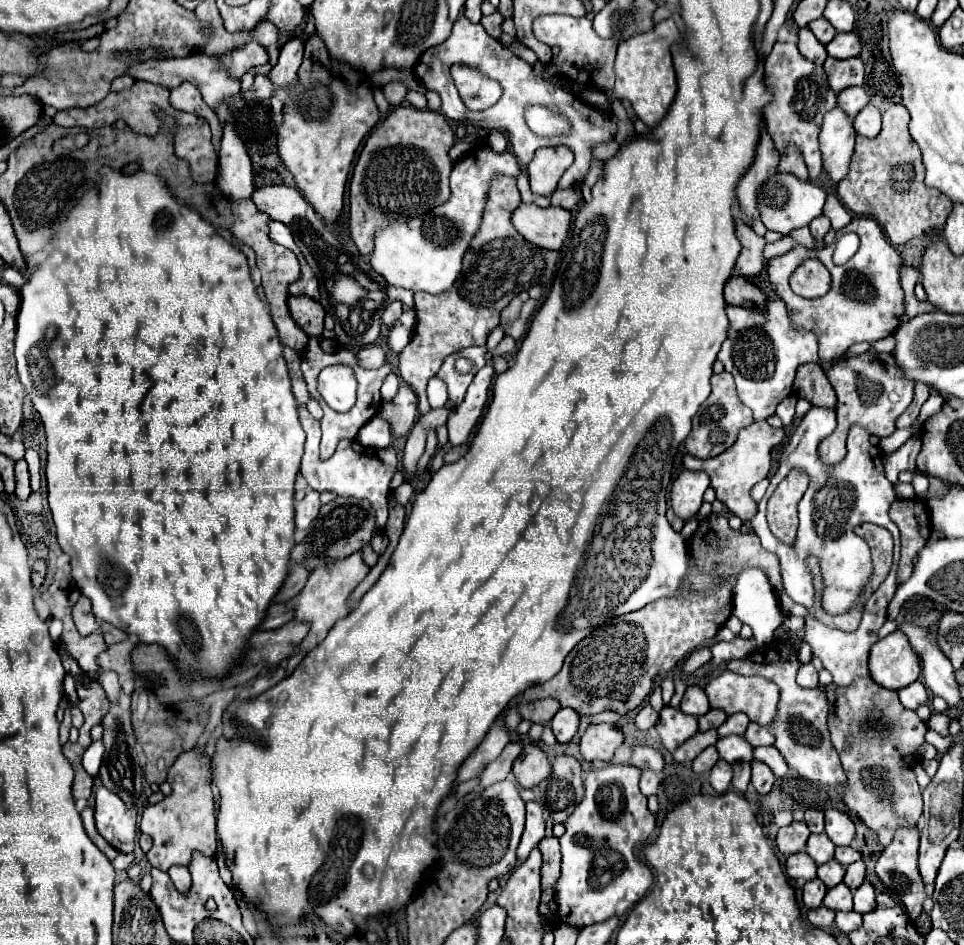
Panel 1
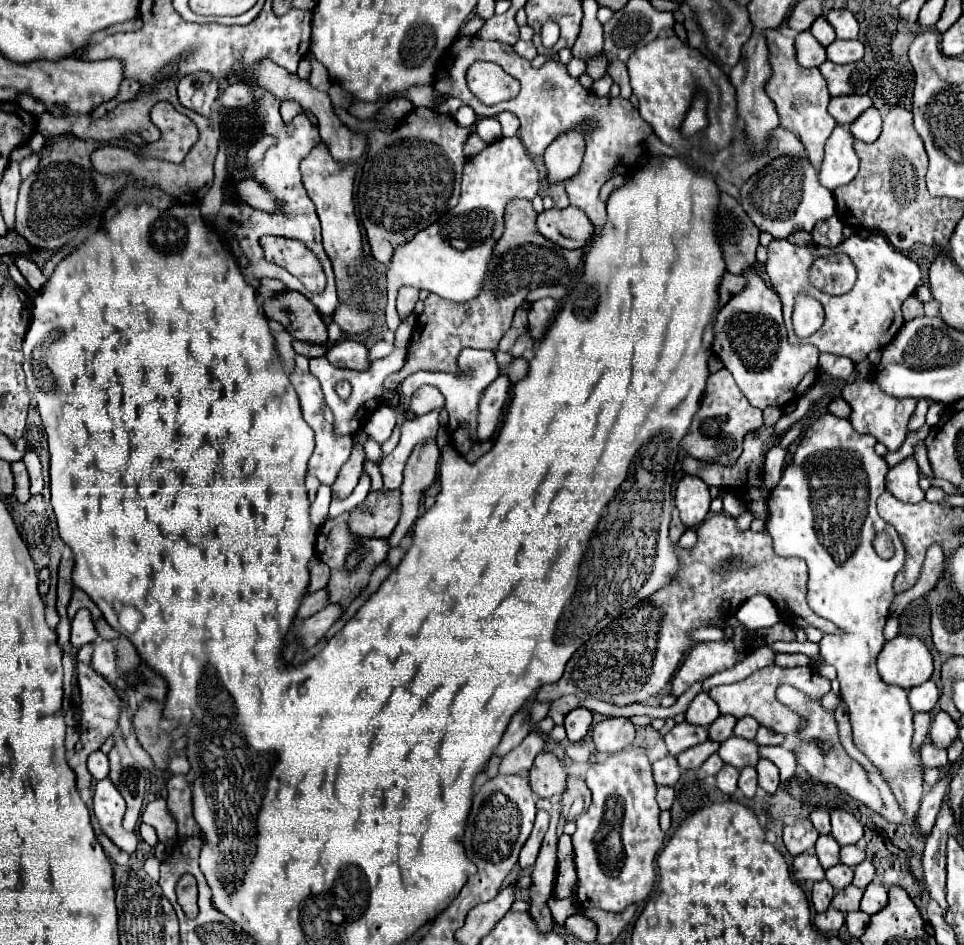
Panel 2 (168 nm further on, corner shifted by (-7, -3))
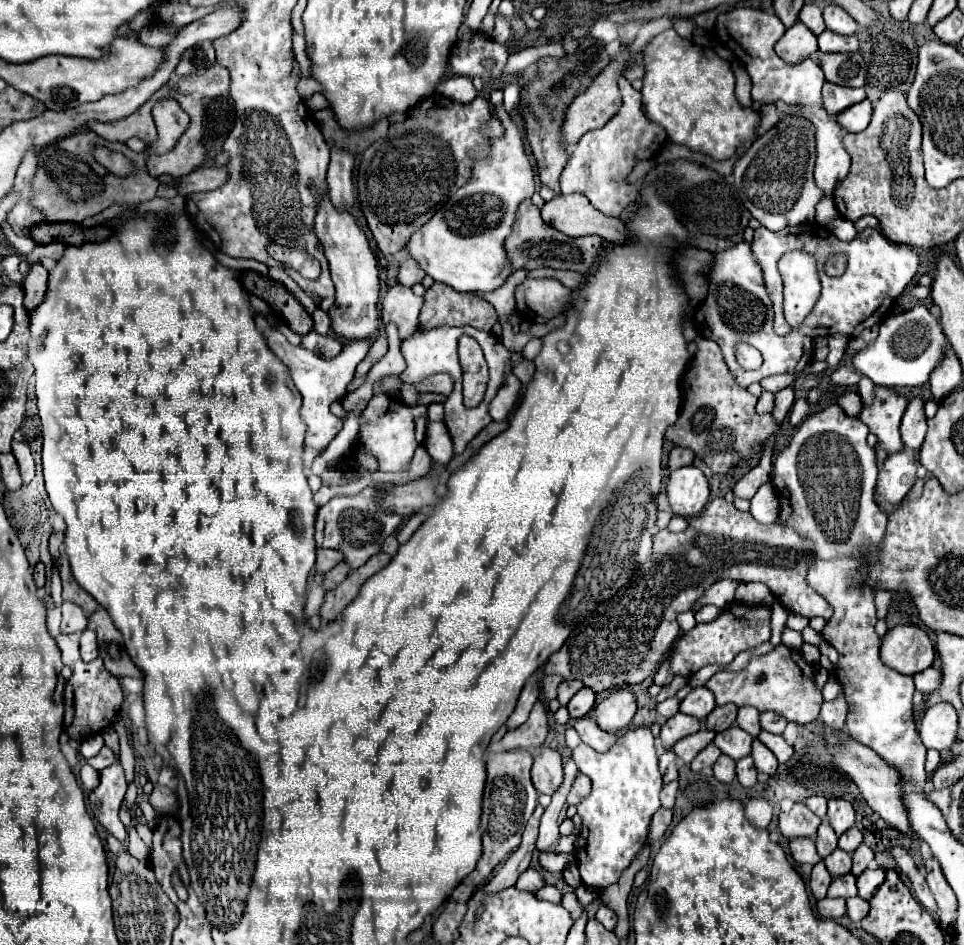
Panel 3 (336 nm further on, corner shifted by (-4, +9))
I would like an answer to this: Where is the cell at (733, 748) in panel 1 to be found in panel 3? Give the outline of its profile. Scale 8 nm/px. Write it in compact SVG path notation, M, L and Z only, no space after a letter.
M730 726L728 730L716 734L714 744L722 750L722 754L730 756L732 760L740 760L740 758L750 754L752 736L748 732L744 732L742 728L738 728L738 726Z

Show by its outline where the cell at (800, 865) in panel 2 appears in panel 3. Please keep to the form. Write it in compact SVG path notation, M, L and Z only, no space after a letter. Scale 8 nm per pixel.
M794 838L790 840L790 854L798 864L818 864L822 858L816 852L812 838Z

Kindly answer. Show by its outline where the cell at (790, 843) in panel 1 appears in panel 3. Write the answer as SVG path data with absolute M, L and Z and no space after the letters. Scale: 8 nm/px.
M794 804L790 812L780 814L780 832L790 840L798 836L812 838L820 822L822 820L806 804Z

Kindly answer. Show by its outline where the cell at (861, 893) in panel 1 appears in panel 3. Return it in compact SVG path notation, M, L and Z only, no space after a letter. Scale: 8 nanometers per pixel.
M868 868L856 880L858 880L858 896L864 900L870 900L876 894L876 890L880 888L880 884L884 882L884 870Z

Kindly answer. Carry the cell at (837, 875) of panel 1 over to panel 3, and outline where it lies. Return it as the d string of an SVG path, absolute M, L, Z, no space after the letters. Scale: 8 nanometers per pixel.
M836 848L830 856L824 858L824 864L826 864L828 872L832 874L832 878L844 876L844 874L848 874L850 868L852 868L852 854Z

